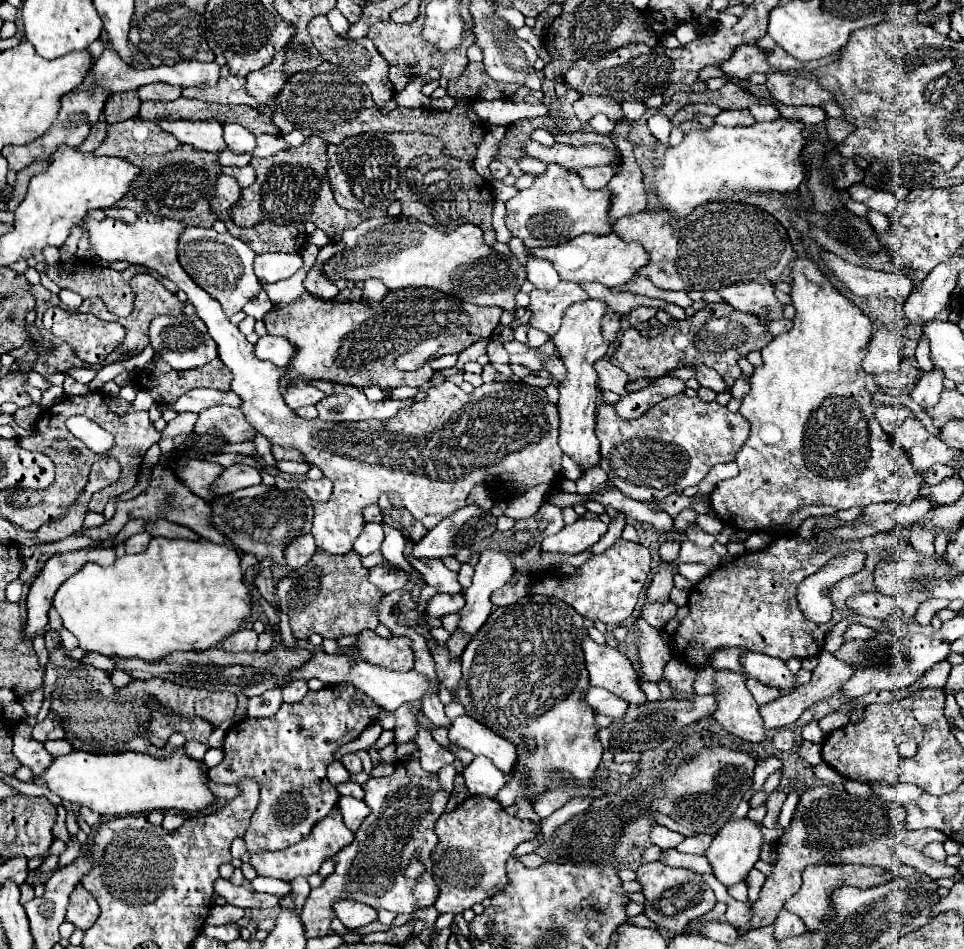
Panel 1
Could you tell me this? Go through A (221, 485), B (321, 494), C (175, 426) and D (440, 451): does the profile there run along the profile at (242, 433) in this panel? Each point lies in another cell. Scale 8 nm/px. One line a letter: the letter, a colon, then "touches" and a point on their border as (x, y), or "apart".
A: apart
B: apart
C: touches (194, 423)
D: touches (246, 419)

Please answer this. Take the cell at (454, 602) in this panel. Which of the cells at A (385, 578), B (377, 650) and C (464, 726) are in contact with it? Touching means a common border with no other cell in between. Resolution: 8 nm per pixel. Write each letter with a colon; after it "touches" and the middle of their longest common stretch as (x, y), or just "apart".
A: apart
B: apart
C: apart

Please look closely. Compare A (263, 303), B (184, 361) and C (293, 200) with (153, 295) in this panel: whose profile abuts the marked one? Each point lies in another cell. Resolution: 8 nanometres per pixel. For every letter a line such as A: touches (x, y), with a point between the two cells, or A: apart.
A: apart
B: touches (155, 318)
C: apart

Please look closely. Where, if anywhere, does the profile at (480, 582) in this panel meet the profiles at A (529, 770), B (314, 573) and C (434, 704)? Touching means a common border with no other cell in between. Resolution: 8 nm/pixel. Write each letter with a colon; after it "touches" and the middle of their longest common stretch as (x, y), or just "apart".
A: touches (484, 621)
B: apart
C: apart

